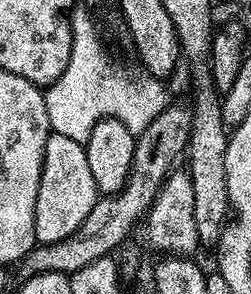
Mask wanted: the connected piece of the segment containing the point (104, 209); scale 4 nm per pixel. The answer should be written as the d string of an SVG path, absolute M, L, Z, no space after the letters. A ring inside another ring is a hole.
M168 104L160 115L155 116L150 121L150 126L136 135L136 147L134 148L134 164L130 164L130 176L128 182L116 194L97 197L94 208L86 220L76 229L75 234L60 238L56 242L45 242L32 247L32 251L19 263L18 269L21 275L31 276L41 274L42 272L62 272L63 274L72 275L78 268L84 268L86 264L92 264L98 258L107 258L113 252L119 251L120 247L129 239L128 233L136 226L136 221L143 219L151 208L153 200L156 199L156 193L160 187L173 173L174 166L172 161L176 157L183 155L188 148L188 141L192 135L192 110L189 107L174 106Z

